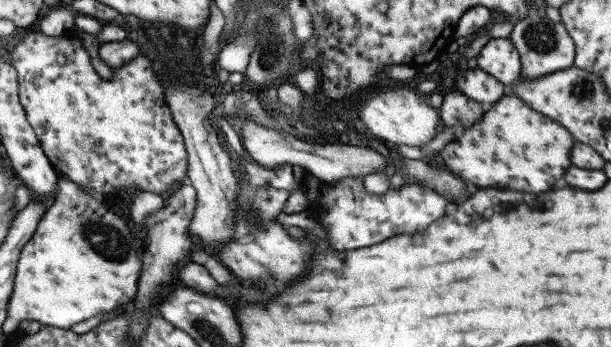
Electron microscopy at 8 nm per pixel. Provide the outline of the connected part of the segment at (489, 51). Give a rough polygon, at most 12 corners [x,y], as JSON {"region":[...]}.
{"region":[[493,38],[478,66],[510,88],[522,63],[508,38]]}

